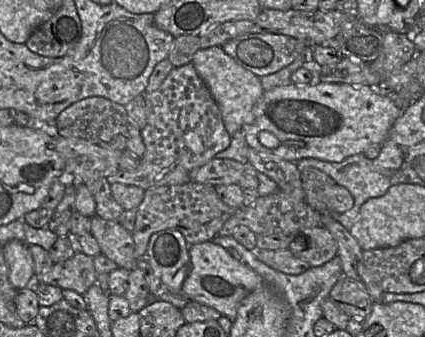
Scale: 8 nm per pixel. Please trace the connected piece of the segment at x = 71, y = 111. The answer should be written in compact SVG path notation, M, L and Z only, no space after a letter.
M100 96L87 97L64 109L55 119L57 133L63 137L99 139L110 142L122 134L127 138L127 149L142 158L145 145L141 129L128 116L125 106Z

